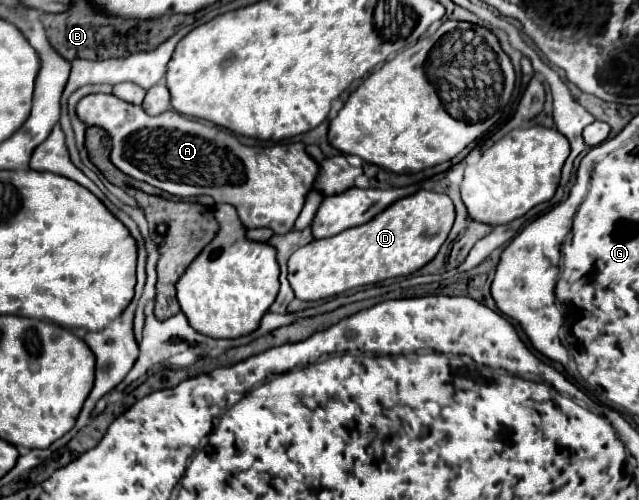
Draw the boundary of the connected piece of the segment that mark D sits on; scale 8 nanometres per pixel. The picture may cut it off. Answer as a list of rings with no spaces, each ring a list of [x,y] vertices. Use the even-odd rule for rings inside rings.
[[[418,189],[414,195],[396,201],[384,213],[376,215],[372,221],[368,221],[360,227],[346,229],[330,239],[316,239],[316,241],[300,247],[288,259],[288,281],[300,301],[318,301],[318,299],[326,299],[326,297],[344,293],[354,287],[380,283],[390,277],[410,275],[434,259],[434,255],[442,247],[442,243],[446,241],[446,237],[452,229],[452,223],[454,223],[454,205],[452,205],[450,197],[444,193]]]

